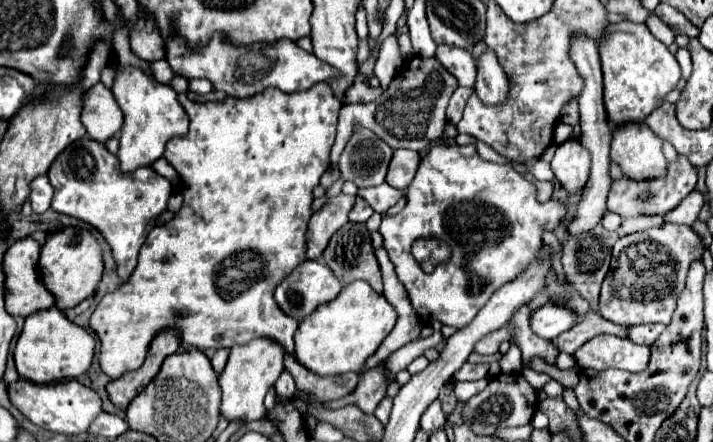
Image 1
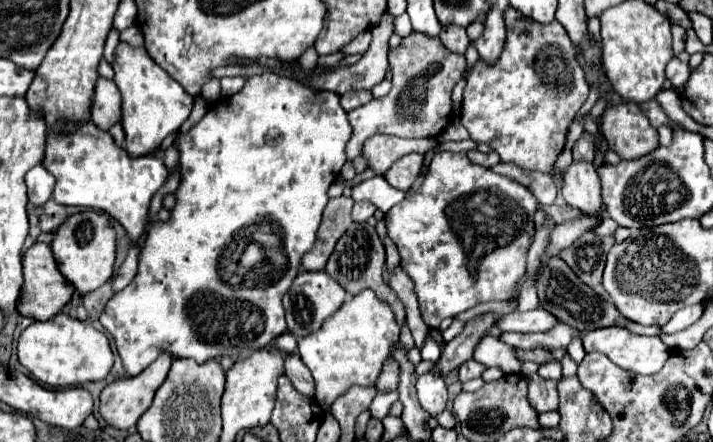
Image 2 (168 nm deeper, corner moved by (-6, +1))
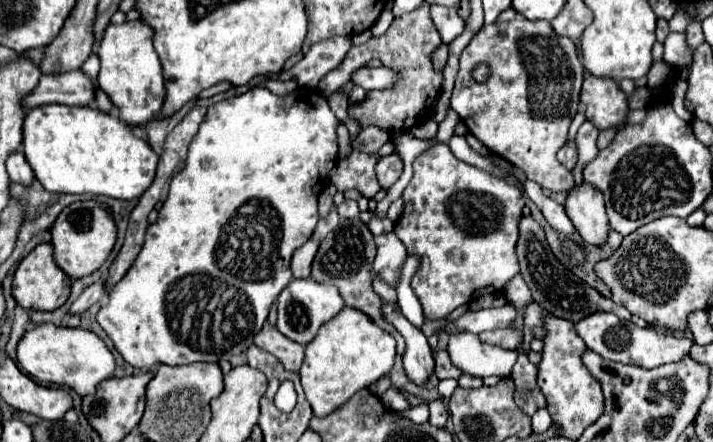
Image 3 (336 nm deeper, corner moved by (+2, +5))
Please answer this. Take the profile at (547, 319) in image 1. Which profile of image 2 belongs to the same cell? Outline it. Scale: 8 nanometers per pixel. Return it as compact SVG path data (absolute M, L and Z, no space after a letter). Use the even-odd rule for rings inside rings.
M538 307L538 309L526 311L526 313L508 313L508 315L502 315L496 325L502 331L522 331L522 329L510 329L510 327L530 327L526 331L542 333L542 331L550 331L556 323L558 323L558 319L554 315L550 315L546 309Z

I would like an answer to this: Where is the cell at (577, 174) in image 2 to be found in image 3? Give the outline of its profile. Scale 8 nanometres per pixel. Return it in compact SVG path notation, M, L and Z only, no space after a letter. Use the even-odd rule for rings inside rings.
M574 187L566 199L566 213L580 237L590 245L606 245L610 223L604 211L604 197L594 187Z

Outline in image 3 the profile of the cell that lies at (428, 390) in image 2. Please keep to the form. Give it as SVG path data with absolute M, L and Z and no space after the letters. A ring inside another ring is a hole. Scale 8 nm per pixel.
M384 301L382 315L406 341L406 351L402 355L406 375L416 385L424 385L428 381L430 373L434 371L434 355L432 355L432 349L428 345L426 335L418 327L414 327L412 323L406 321L406 317L402 315L402 311L396 303Z

